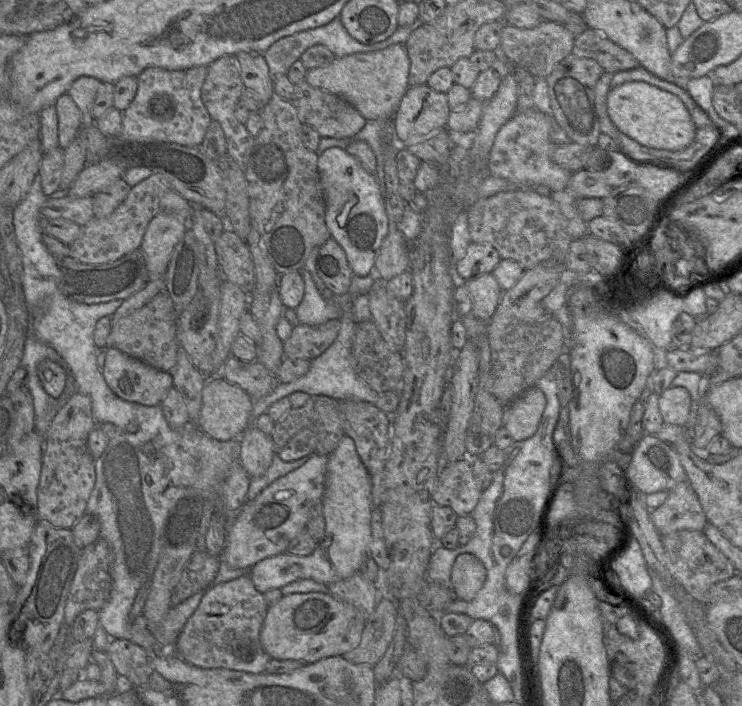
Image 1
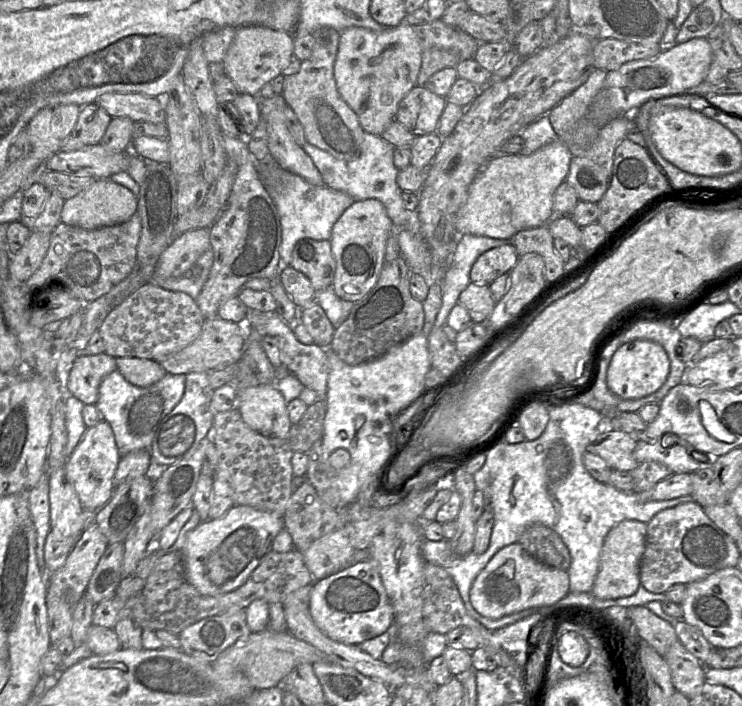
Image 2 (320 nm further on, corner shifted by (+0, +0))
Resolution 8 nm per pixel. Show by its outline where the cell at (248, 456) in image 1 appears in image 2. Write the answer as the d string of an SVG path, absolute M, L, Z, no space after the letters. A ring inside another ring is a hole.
M253 385L237 392L237 408L252 430L268 437L286 439L292 423L287 402L276 385Z

